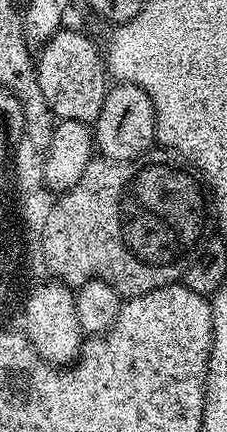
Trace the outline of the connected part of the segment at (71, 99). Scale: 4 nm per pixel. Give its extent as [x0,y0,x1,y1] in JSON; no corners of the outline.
[35,27,110,123]

